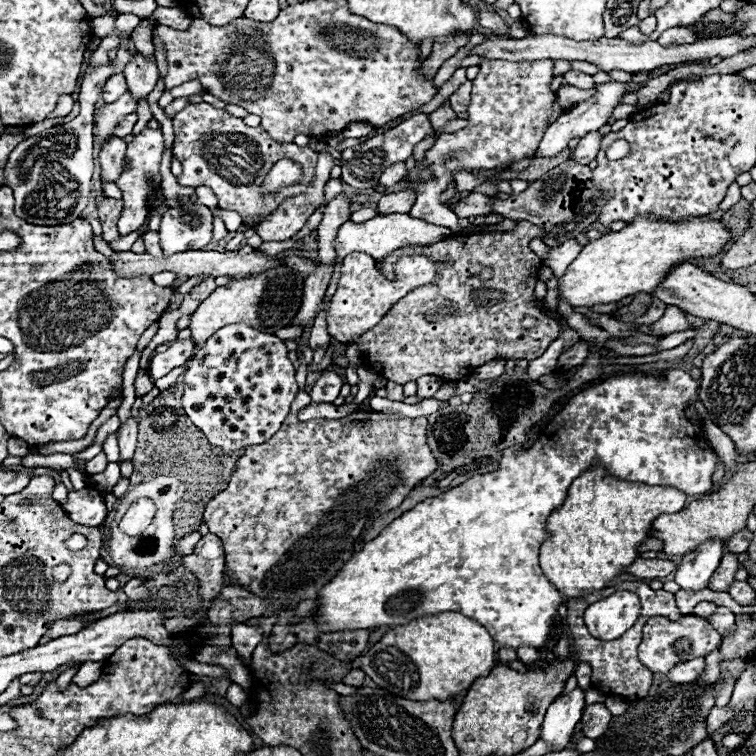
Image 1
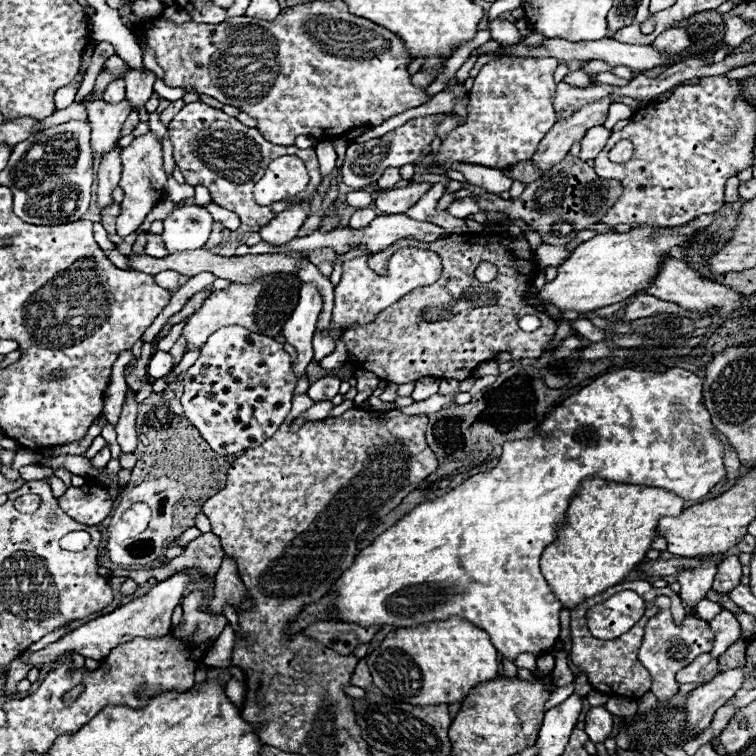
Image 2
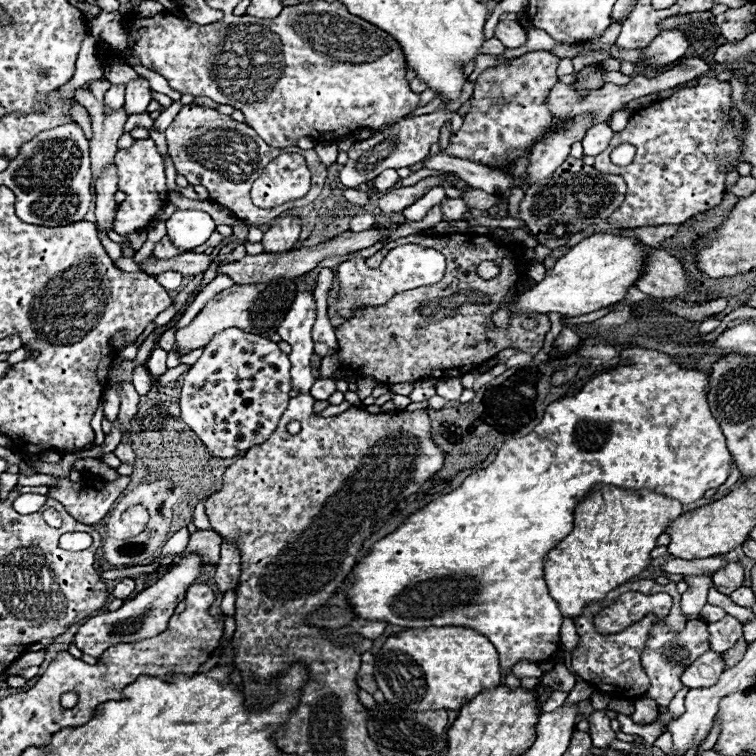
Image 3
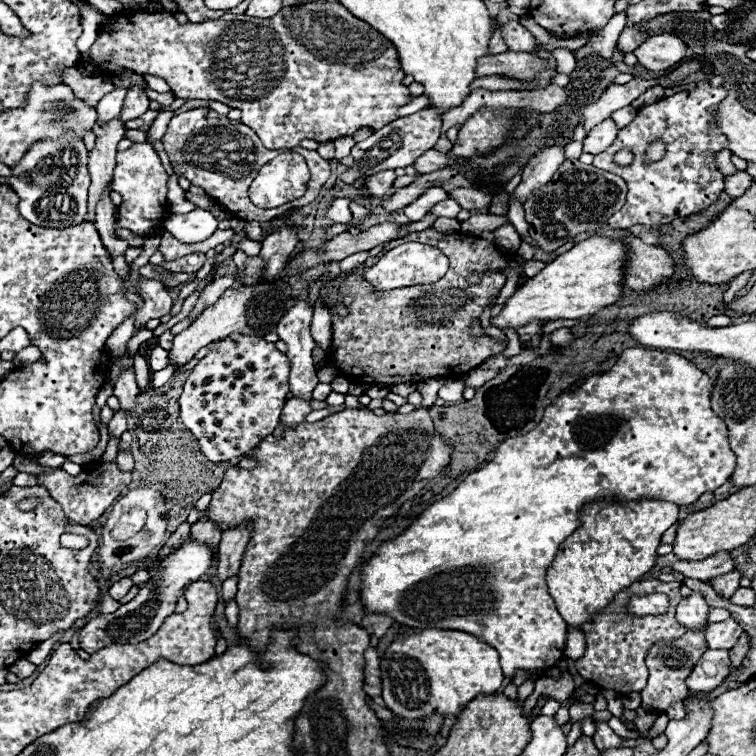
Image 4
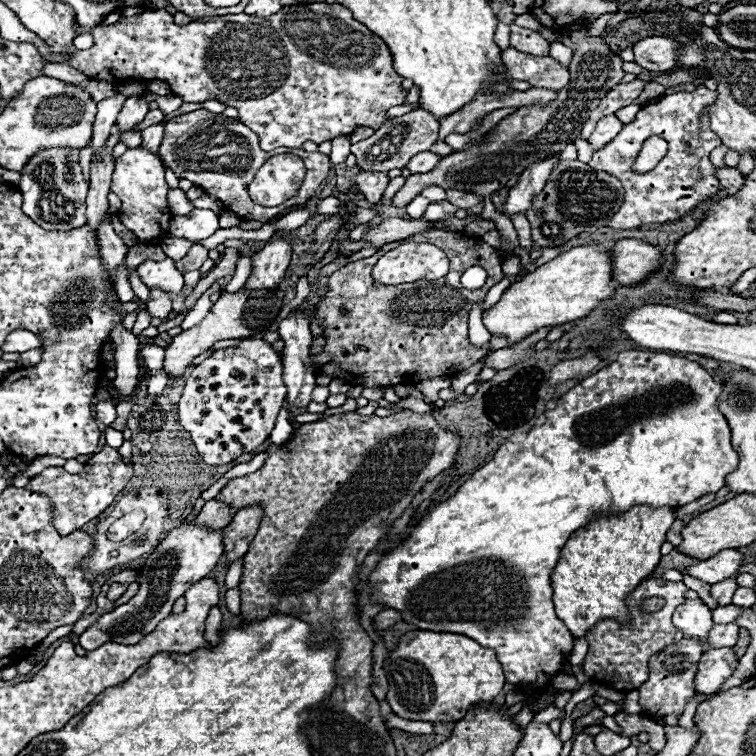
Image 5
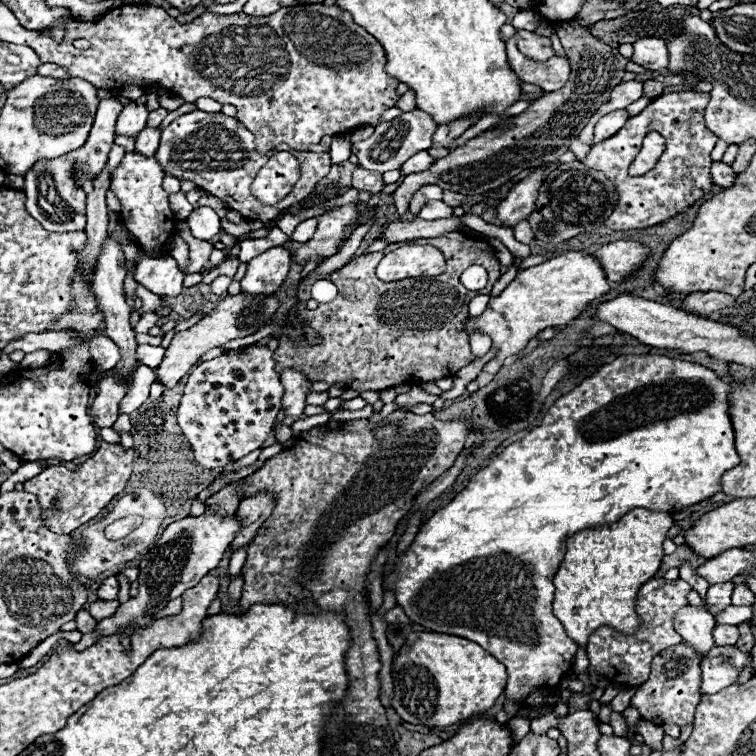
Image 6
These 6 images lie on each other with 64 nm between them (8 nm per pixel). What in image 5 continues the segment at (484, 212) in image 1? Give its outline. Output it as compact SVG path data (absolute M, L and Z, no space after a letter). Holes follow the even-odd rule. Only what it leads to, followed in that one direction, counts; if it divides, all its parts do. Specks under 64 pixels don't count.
M442 200L442 202L434 202L434 204L430 204L430 206L426 208L426 212L424 212L424 218L426 218L428 222L436 222L436 220L442 220L442 218L450 218L450 216L454 216L456 210L458 210L456 206L452 206L450 202Z

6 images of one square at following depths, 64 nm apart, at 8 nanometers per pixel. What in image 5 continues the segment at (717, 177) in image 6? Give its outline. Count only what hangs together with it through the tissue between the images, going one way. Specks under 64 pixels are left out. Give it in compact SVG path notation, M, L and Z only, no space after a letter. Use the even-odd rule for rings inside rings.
M722 168L722 170L718 170L718 180L720 180L722 188L726 188L728 194L736 194L746 182L744 174L740 170L736 170L736 168Z

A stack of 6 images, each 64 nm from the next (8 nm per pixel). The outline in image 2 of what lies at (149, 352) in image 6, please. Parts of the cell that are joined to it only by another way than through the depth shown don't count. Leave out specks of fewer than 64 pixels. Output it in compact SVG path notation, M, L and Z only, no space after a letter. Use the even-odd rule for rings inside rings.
M156 350L150 358L150 364L148 364L148 374L152 378L164 378L172 368L176 366L174 358L170 356L170 352L162 352L162 350Z

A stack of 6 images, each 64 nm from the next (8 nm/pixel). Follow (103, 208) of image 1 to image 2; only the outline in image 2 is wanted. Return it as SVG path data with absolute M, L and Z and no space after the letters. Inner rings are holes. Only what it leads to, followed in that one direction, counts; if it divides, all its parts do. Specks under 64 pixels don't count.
M112 202L112 204L106 206L104 212L102 212L102 226L106 228L108 238L110 238L114 244L118 244L118 242L122 240L122 238L116 234L116 226L114 226L118 214L120 214L120 202Z

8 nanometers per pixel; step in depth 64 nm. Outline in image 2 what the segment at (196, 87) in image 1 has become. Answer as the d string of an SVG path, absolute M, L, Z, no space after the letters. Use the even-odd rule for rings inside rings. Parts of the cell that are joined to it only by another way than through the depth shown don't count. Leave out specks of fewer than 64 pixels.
M156 80L156 84L154 84L154 90L162 96L162 98L166 98L166 100L178 100L178 98L182 98L184 94L186 94L186 90L184 88L168 88L164 82L160 82L160 80Z

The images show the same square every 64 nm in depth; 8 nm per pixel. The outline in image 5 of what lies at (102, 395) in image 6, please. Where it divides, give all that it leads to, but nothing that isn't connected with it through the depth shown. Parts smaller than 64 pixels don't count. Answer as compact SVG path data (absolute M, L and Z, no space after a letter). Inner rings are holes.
M112 394L112 398L108 398L106 402L100 402L96 406L96 418L102 422L102 424L112 424L116 420L116 406L112 404L112 400L116 398L116 394Z

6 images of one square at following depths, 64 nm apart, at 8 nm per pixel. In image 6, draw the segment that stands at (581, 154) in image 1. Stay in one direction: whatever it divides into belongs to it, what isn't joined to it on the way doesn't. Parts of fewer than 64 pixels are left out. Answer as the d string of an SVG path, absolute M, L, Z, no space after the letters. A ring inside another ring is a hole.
M616 110L616 112L602 116L596 124L596 130L594 130L594 144L598 144L598 142L610 138L612 134L616 134L624 126L626 120L628 120L628 116L626 116L624 110Z

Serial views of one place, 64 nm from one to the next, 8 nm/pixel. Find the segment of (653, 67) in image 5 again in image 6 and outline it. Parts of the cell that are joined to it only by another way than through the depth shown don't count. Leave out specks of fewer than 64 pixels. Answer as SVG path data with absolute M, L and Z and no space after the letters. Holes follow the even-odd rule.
M640 38L634 42L632 62L644 66L646 70L668 68L668 46L664 38Z

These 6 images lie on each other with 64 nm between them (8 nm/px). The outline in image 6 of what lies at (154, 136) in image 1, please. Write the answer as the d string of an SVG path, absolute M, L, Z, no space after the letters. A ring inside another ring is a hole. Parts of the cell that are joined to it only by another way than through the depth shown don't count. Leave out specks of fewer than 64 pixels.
M128 152L112 172L110 190L118 196L122 204L120 220L144 252L160 252L176 224L176 216L168 206L168 194L162 188L162 180L164 170L158 160L154 156L142 156L138 152Z

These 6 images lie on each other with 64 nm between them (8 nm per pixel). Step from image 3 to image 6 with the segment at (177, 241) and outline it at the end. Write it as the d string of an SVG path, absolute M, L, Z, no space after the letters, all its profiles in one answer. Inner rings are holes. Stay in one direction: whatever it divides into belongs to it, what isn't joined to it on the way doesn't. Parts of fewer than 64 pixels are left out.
M208 206L194 208L192 214L186 218L186 224L188 224L190 234L198 240L210 240L212 236L216 236L222 230L218 214Z

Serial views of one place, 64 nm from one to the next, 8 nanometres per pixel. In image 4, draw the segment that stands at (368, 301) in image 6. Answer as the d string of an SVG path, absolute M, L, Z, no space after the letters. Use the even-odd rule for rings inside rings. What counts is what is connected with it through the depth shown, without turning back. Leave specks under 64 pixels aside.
M428 228L424 232L408 234L387 243L378 256L368 258L364 266L374 266L388 250L406 242L420 242L440 248L450 258L448 274L434 284L398 288L384 292L382 296L374 294L372 286L366 280L360 280L358 274L348 278L338 276L336 282L332 280L328 296L334 302L342 302L348 308L348 316L332 316L334 336L326 360L336 364L336 368L342 372L370 378L374 384L388 386L420 382L428 378L462 378L466 372L506 348L506 344L492 340L488 334L472 338L472 322L480 320L482 312L490 306L490 298L496 298L504 288L506 274L502 270L512 262L512 254L500 250L480 236L462 232L442 234L434 228ZM488 268L500 272L480 276L478 284L470 284L466 280L468 274L482 274Z

